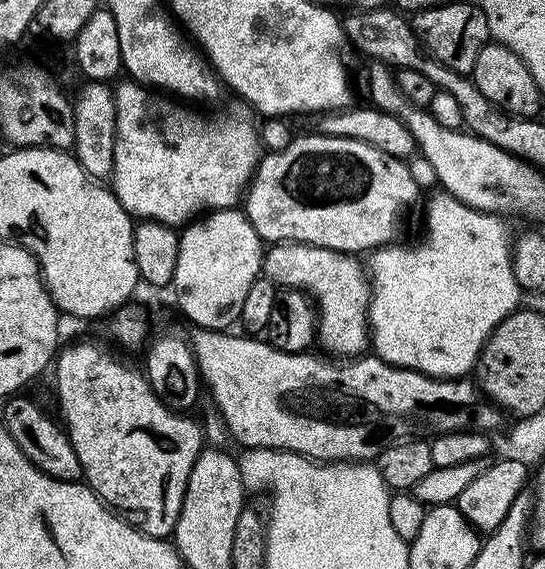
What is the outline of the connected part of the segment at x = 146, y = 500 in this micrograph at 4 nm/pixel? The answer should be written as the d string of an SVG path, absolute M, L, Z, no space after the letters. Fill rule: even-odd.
M70 344L57 353L56 363L53 365L54 388L58 391L58 408L62 411L60 415L61 423L66 429L66 435L72 442L72 450L76 450L76 458L80 458L82 467L82 480L86 487L92 488L94 493L102 499L117 515L121 516L126 523L131 524L133 528L143 532L146 536L156 536L166 538L174 531L178 516L181 514L181 506L185 498L185 488L188 486L188 478L192 472L193 463L197 456L204 449L204 428L201 423L197 424L192 415L174 412L157 397L157 394L150 388L150 384L141 371L129 368L118 356L113 356L106 348L101 348L98 344Z

